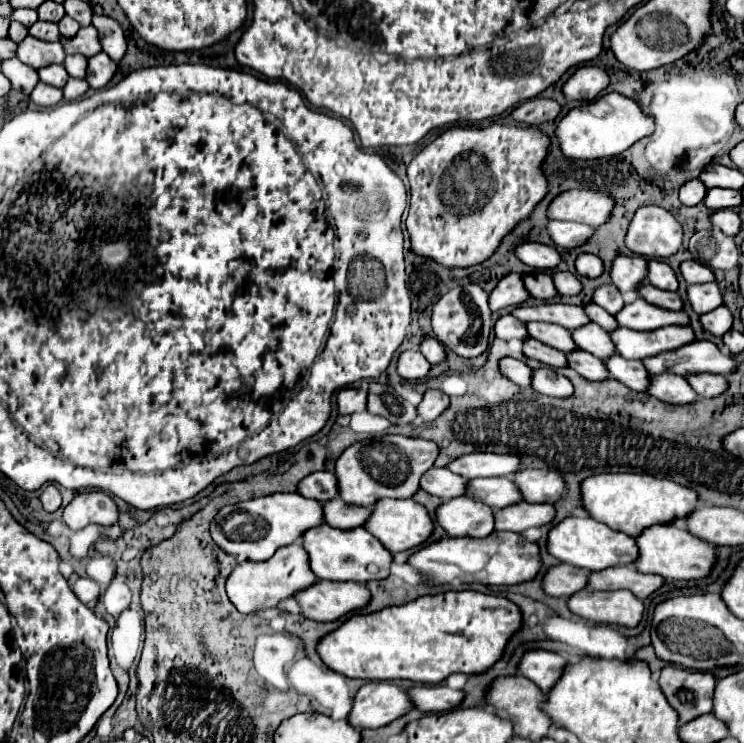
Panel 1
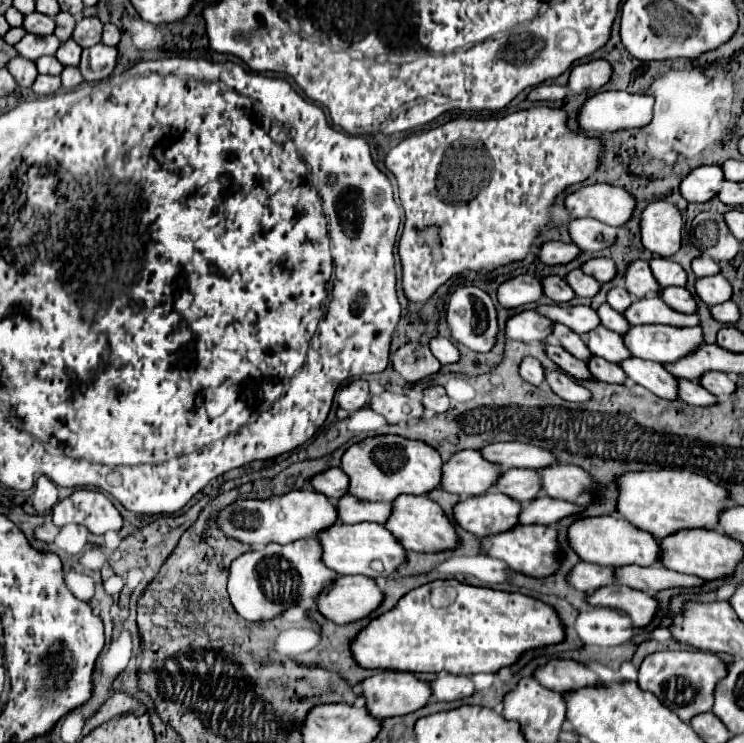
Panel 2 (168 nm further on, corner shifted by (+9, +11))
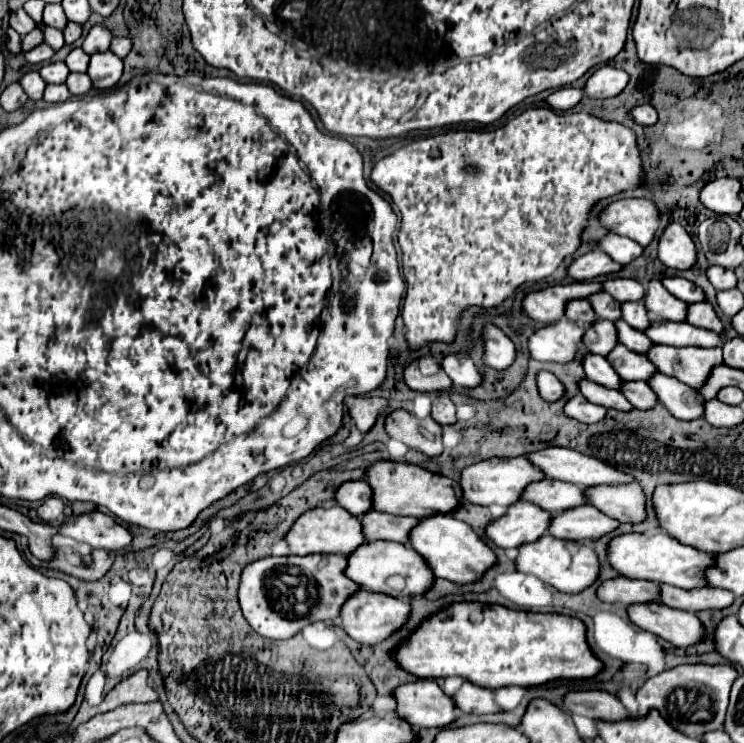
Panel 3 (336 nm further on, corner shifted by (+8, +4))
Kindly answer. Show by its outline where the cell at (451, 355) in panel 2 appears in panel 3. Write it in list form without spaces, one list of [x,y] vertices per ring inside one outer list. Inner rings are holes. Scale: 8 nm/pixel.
[[[466,353],[448,355],[442,361],[442,369],[454,381],[456,387],[472,389],[472,387],[478,387],[482,383],[482,375],[480,375],[478,367],[474,365],[474,361]]]

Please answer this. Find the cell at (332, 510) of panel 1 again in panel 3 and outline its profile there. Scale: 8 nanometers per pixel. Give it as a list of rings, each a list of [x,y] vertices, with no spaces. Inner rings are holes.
[[[370,511],[368,515],[362,515],[362,523],[368,541],[396,541],[410,545],[410,531],[420,523],[420,519]]]

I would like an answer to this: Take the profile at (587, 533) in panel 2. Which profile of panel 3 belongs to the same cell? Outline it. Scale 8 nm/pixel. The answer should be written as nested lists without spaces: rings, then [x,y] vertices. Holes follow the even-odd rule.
[[[630,533],[630,535],[620,535],[612,539],[610,551],[608,551],[610,565],[632,579],[648,579],[656,583],[666,583],[682,589],[694,589],[694,587],[706,587],[706,569],[714,565],[716,555],[704,553],[700,549],[694,549],[690,545],[682,545],[678,539],[670,537],[668,533]]]

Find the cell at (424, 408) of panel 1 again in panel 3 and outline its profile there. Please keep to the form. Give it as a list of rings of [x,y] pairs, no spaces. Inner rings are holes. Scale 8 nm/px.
[[[438,393],[434,397],[434,405],[432,405],[432,417],[436,423],[440,425],[454,425],[456,419],[456,405],[452,403],[452,399],[448,397],[448,393]]]

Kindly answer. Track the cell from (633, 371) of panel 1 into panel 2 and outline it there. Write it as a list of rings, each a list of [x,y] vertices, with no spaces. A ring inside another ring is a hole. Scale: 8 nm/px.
[[[631,356],[623,360],[623,364],[619,362],[619,366],[627,374],[627,378],[633,380],[635,384],[641,384],[643,388],[651,390],[659,398],[675,400],[675,376],[671,376],[661,364]]]

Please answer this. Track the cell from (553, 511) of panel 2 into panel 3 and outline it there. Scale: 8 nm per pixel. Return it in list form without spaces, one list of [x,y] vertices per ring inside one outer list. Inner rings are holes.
[[[594,505],[576,507],[572,511],[564,511],[552,519],[552,527],[548,529],[550,535],[558,539],[572,539],[582,541],[590,539],[596,541],[620,527],[620,521],[604,515]]]

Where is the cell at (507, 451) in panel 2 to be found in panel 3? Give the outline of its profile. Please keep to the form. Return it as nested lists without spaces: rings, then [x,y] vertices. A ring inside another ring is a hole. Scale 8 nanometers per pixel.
[[[548,447],[526,457],[530,457],[532,463],[546,473],[546,477],[568,481],[584,489],[596,485],[630,485],[636,481],[630,473],[618,471],[602,459],[594,459],[574,449]]]

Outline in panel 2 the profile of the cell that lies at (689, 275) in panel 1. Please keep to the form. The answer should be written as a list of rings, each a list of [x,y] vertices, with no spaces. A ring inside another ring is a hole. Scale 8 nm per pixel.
[[[699,256],[691,262],[691,270],[697,278],[701,276],[713,276],[719,272],[719,264],[715,260],[707,260],[707,256]]]

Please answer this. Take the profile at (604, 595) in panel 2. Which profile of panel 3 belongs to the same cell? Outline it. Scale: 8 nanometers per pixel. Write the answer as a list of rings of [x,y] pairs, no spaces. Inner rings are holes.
[[[648,603],[628,607],[628,615],[636,627],[654,633],[674,647],[686,649],[706,639],[706,627],[694,613],[688,611],[672,609],[660,603]]]

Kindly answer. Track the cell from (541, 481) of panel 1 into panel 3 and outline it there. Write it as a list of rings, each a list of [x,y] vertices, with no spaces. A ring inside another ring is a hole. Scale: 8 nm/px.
[[[638,483],[632,487],[592,487],[588,491],[588,501],[598,507],[602,513],[606,513],[612,519],[618,519],[620,523],[642,523],[646,521],[646,495]]]

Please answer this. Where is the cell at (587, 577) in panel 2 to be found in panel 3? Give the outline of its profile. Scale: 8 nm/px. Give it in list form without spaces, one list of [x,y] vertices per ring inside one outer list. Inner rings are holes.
[[[616,577],[598,587],[598,597],[608,603],[622,603],[624,607],[636,603],[660,603],[660,585],[654,581],[632,581]]]

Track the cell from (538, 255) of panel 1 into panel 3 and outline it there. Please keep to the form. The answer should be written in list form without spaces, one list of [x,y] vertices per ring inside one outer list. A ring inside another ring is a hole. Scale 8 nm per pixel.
[[[596,249],[592,253],[586,253],[582,257],[578,257],[570,267],[568,267],[568,275],[576,281],[588,281],[600,275],[612,275],[618,273],[622,269],[620,263],[612,261],[604,251]]]

